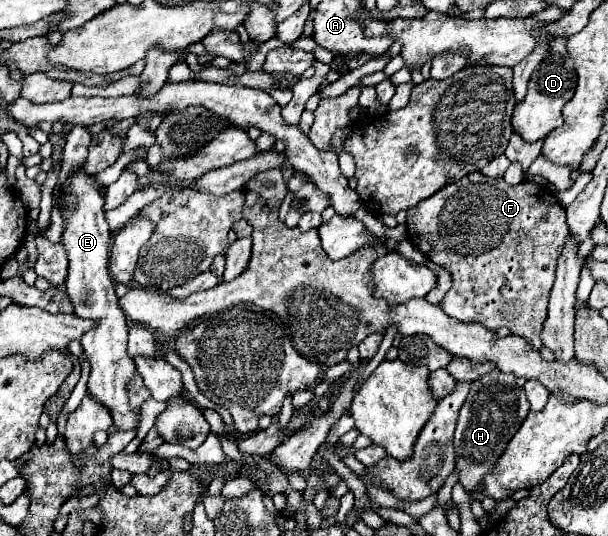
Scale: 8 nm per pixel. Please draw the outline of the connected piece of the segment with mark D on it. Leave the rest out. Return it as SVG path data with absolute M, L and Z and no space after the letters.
M560 55L546 57L532 73L532 77L528 81L528 93L514 107L514 113L512 113L514 133L518 133L528 143L544 139L550 131L554 131L556 127L562 125L562 121L564 121L562 107L566 105L568 99L572 99L574 91L576 91L574 61L570 57L560 57Z

